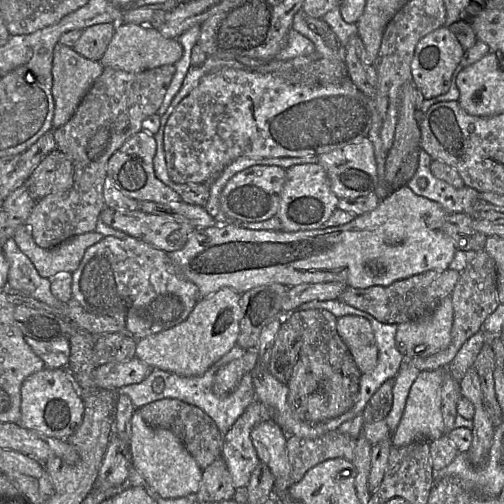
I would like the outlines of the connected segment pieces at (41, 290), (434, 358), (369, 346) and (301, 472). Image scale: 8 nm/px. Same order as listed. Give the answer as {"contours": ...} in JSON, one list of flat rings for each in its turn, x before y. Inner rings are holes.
{"contours":[[[12,238,7,239,3,252,9,262,7,287,33,297,52,307,64,305,51,292,51,279,42,277,31,260,19,249]],[[478,251,475,258,460,272,460,277,451,294,453,305,453,325,449,346,426,358,414,357,406,359,407,363,420,372,447,368,459,349,474,334,482,329,484,321,494,313,499,306,497,298,497,271,494,259,485,251]],[[342,316,337,318,336,329,360,372,372,372,377,365,378,348,369,320,360,316]],[[337,430,315,439,289,435,286,443,289,486,298,483,308,470,323,461,343,458,352,462,355,446,355,439]]]}

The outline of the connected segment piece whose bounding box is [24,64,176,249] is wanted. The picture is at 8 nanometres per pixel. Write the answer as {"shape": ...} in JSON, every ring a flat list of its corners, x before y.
{"shape":[[174,64,159,66,139,73,104,67,103,73,90,87,71,119,63,126,53,129,57,149,73,164,74,183,67,191,45,196,32,208,24,224,30,228,31,235,39,247,49,249,72,236,95,231,99,214,105,208,103,185,107,177,107,162,126,140,142,130,141,125,145,118,157,113,175,71]]}

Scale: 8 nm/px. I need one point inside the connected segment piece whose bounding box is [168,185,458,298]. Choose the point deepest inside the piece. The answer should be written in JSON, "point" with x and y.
{"point":[402,237]}

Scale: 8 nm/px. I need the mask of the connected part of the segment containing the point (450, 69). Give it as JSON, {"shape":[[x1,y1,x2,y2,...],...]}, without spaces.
{"shape":[[447,25,431,31,417,42,410,64,411,81,420,90,424,98,433,98,449,91,454,71,465,52,465,49]]}

